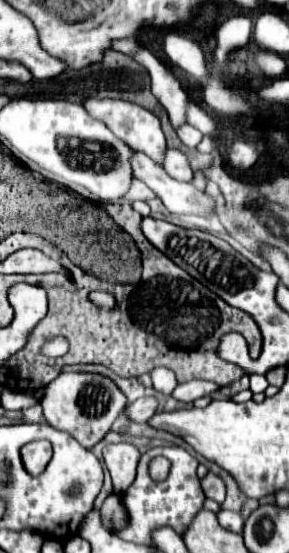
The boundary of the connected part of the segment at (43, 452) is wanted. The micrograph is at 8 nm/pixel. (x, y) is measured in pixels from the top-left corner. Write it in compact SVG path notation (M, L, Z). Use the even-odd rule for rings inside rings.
M32 441L22 447L22 461L30 475L40 475L52 459L52 447L46 441Z

